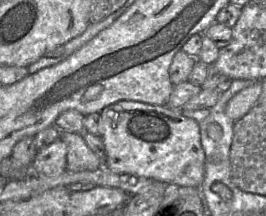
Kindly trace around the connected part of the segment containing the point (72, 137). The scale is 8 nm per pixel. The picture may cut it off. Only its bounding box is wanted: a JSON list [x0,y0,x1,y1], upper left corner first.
[59,131,103,171]

